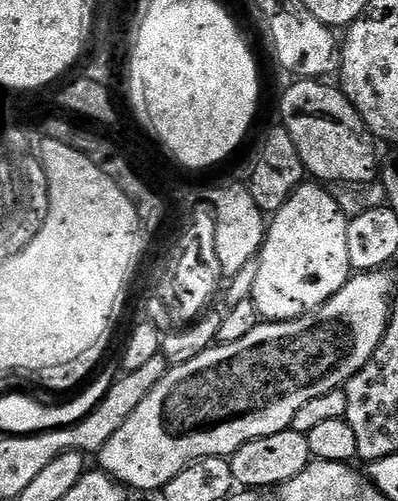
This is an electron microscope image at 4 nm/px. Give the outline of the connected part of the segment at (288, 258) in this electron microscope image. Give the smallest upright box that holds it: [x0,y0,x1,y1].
[251,183,351,321]

